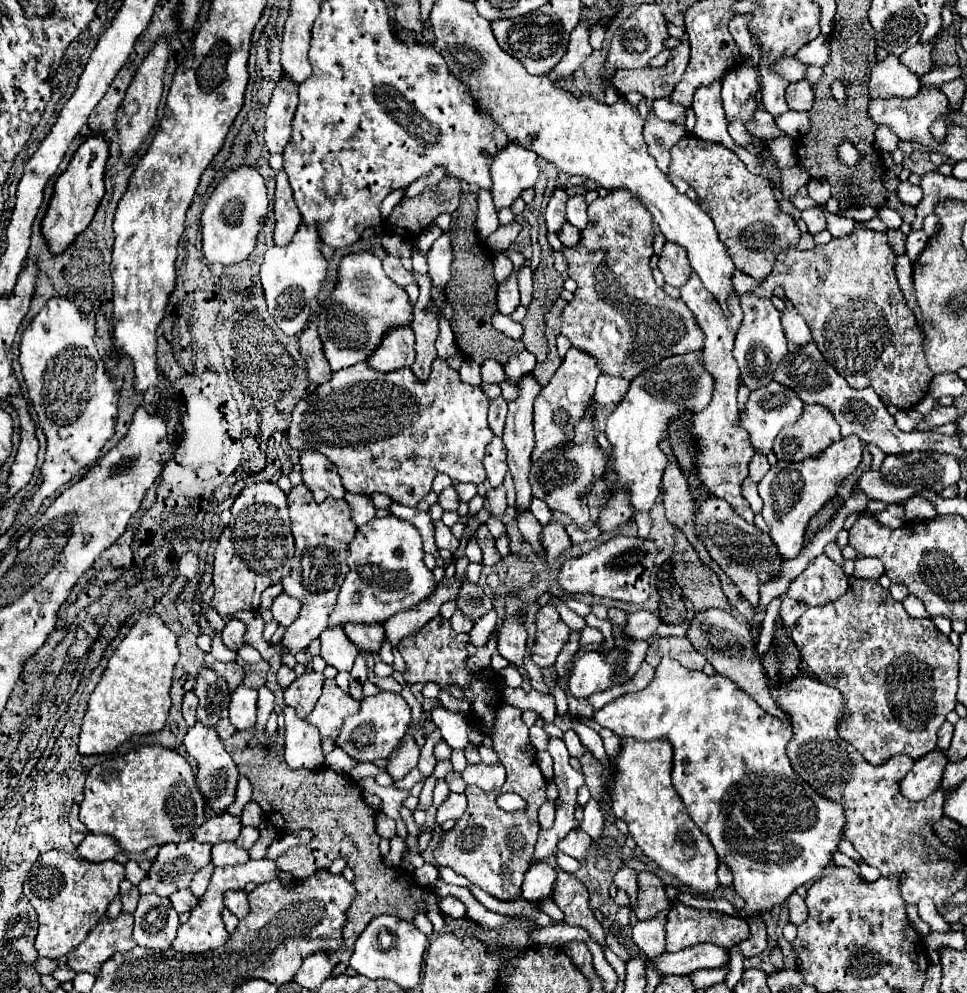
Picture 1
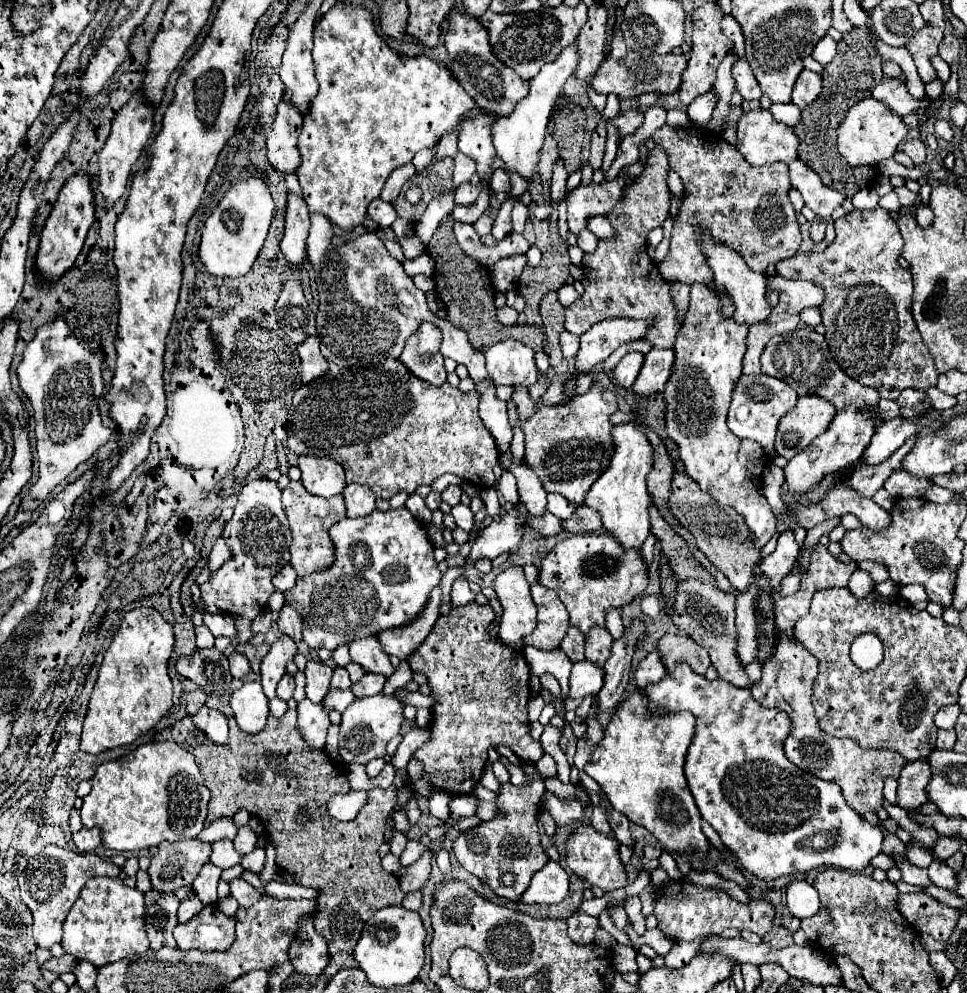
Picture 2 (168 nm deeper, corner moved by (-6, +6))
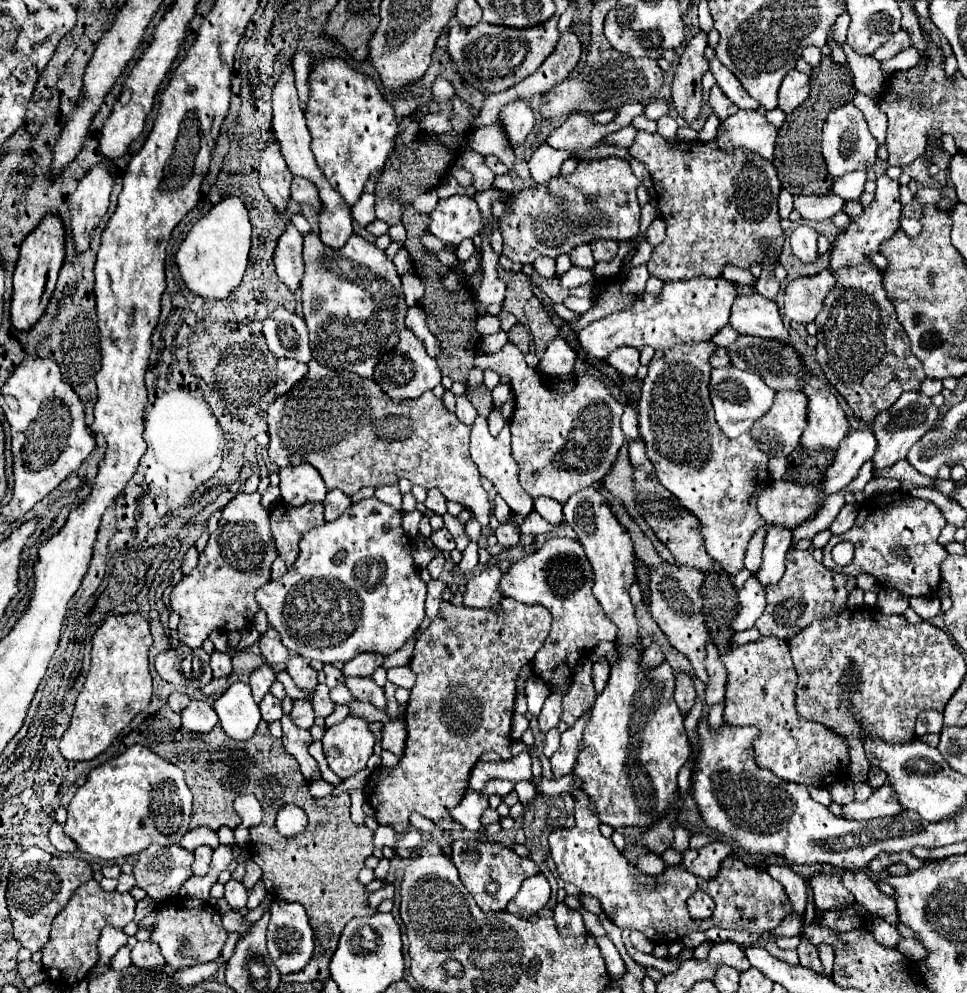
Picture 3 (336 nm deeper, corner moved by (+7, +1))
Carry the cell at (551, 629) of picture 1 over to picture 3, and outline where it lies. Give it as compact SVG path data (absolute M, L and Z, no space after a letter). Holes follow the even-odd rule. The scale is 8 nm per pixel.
M504 598L502 612L454 606L450 602L440 604L438 616L420 634L414 646L410 668L416 672L416 684L410 690L406 708L408 740L404 756L396 768L378 768L364 788L366 800L376 808L378 824L392 826L398 834L408 830L408 816L418 812L430 818L442 830L462 830L450 818L450 810L464 798L468 790L468 776L478 758L484 752L496 752L502 760L512 758L512 716L516 698L516 680L524 664L528 664L550 632L550 612L546 608L520 604L512 598Z

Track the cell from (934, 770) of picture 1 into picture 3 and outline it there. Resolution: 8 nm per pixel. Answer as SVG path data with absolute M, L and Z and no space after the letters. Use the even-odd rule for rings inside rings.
M884 784L866 802L850 802L842 806L844 818L850 820L872 820L872 818L884 818L894 816L896 812L902 812L900 804L896 804L896 796L892 796L892 786Z

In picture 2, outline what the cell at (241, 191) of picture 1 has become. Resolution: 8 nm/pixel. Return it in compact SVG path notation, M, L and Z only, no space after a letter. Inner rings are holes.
M249 177L245 181L237 181L223 195L217 209L205 221L201 243L199 243L199 259L205 265L209 275L215 277L241 277L257 259L263 241L267 237L269 225L273 219L273 199L265 181L257 177Z

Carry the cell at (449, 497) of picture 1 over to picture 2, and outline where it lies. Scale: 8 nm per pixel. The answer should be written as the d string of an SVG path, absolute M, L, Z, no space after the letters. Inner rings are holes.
M449 485L449 487L441 493L441 497L443 497L443 501L449 503L451 507L457 505L457 503L461 501L461 489L459 489L459 485Z

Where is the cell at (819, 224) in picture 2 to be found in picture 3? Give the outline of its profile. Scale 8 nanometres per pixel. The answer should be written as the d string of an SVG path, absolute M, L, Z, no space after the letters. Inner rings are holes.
M798 224L792 234L790 234L790 246L792 252L802 260L802 262L814 262L818 258L816 250L816 236L818 232L806 224Z

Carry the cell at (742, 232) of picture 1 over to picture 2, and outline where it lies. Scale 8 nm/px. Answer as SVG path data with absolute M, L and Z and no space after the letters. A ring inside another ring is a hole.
M665 125L653 133L653 141L655 141L655 145L661 145L661 149L667 153L669 167L681 177L683 187L685 187L679 215L673 221L669 253L657 265L659 273L663 275L665 281L681 281L687 285L713 281L713 271L707 265L695 229L709 229L713 241L733 247L733 251L737 251L745 259L745 263L757 273L765 273L771 263L789 259L799 251L801 231L799 231L799 223L795 219L793 205L787 197L791 183L789 183L789 169L785 163L771 163L771 165L763 165L763 167L749 165L733 145L723 141L721 135L715 135L713 131L699 129L699 127L673 129L673 127Z

